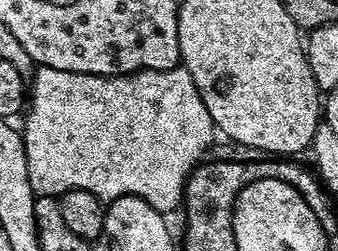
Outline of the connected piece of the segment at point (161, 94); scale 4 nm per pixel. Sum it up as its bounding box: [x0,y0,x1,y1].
[21,66,217,213]

